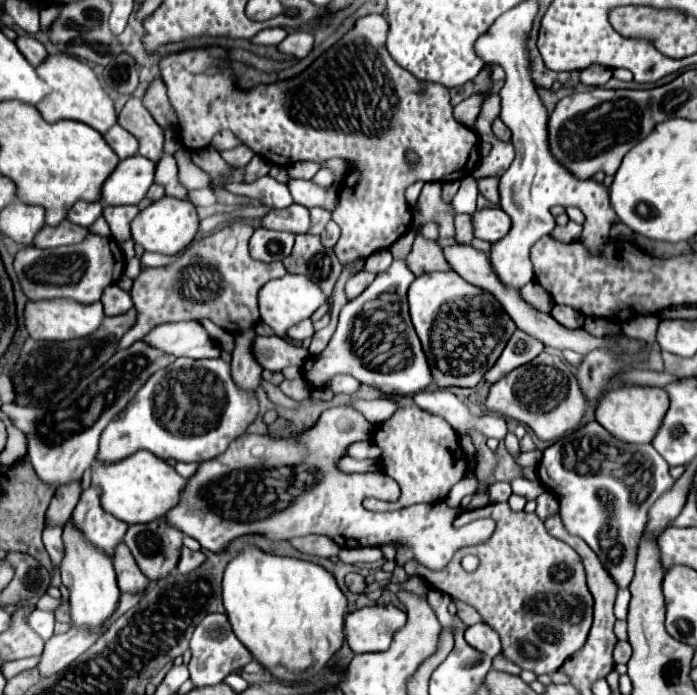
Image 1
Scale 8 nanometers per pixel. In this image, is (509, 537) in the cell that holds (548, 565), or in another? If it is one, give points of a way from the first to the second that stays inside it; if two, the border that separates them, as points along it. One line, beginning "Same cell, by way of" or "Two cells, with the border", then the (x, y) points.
Same cell, by way of (531, 545)

